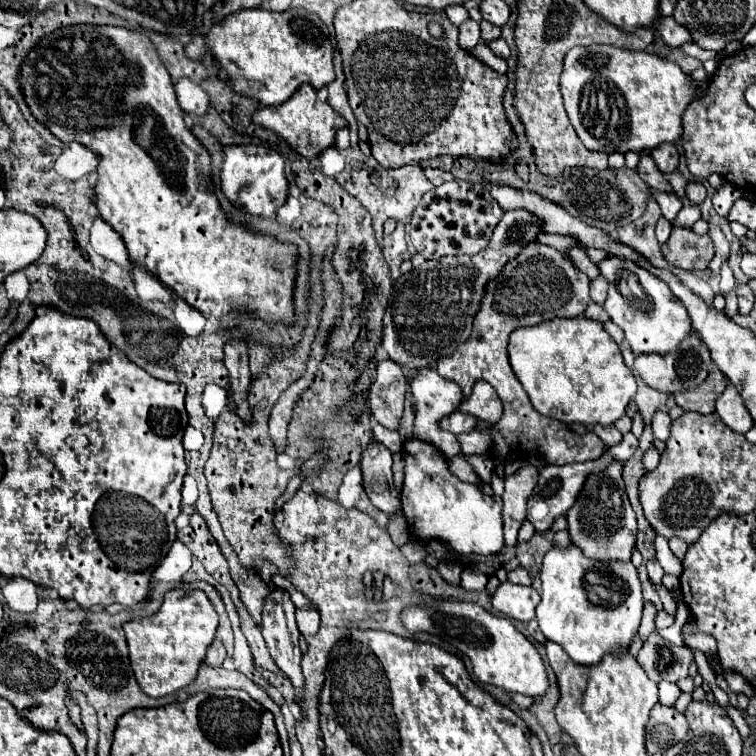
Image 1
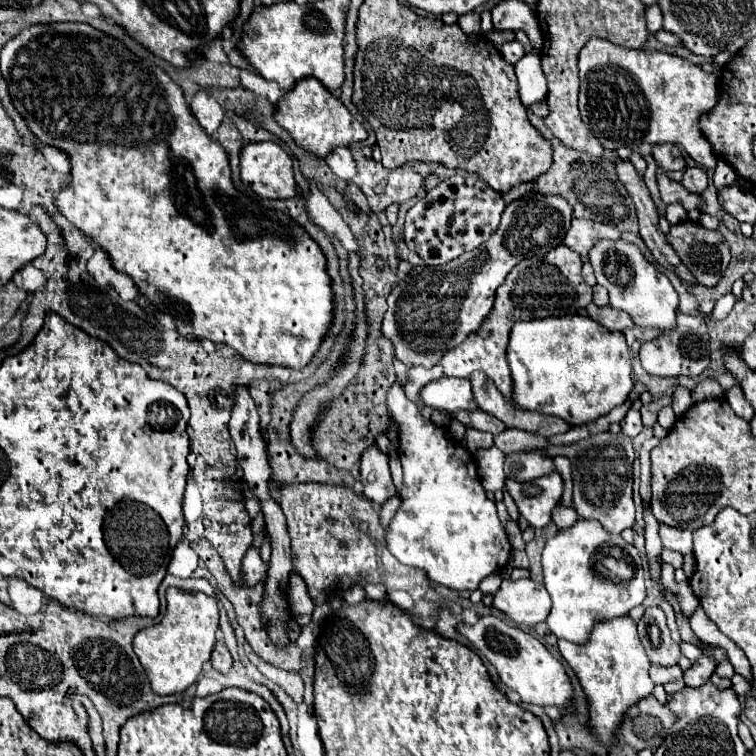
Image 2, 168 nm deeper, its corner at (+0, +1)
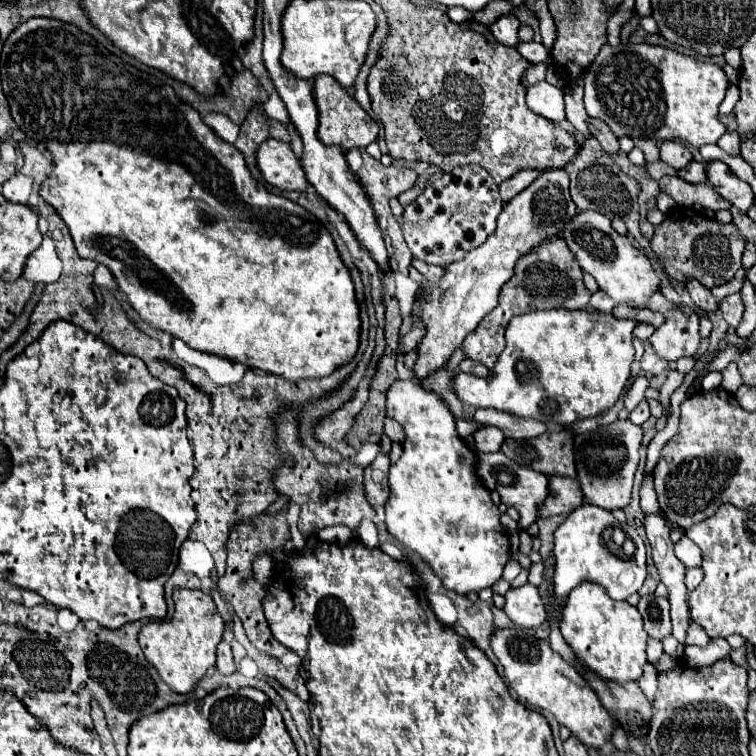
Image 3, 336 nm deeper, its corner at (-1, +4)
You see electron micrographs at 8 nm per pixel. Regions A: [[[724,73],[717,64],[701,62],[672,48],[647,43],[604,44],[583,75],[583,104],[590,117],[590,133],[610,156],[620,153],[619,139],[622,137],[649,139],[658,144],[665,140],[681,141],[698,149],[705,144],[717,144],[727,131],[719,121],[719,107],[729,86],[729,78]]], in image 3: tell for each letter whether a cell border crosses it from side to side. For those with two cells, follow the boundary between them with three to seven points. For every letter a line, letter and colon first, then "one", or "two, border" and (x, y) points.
A: two, border (590, 118), (600, 120), (618, 139)

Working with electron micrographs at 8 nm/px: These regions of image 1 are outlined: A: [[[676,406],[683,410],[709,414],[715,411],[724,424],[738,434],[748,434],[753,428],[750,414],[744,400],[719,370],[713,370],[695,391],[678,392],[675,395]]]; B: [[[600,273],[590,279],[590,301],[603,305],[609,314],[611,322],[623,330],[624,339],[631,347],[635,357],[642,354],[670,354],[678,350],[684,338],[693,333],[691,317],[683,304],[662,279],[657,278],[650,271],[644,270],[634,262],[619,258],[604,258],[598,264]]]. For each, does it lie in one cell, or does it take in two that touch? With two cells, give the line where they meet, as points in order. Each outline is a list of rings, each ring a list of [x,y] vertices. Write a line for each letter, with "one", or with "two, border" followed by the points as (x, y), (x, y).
A: two, border (729, 382), (716, 398), (714, 403), (715, 410)
B: two, border (600, 272), (607, 281), (607, 292), (603, 304)

